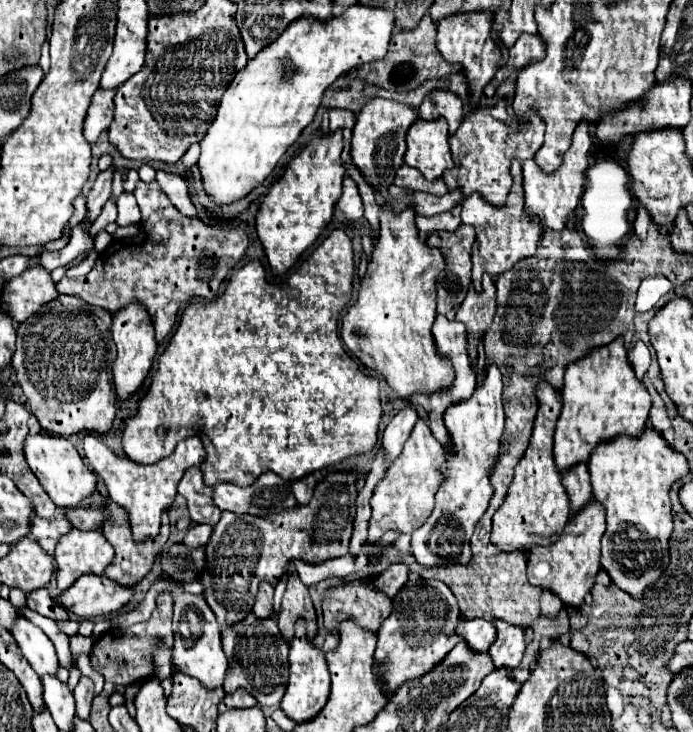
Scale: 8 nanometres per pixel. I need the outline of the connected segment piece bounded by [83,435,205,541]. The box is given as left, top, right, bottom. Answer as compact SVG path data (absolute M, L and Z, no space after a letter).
M85 435L83 447L85 447L87 463L105 481L109 499L127 511L131 533L133 533L135 541L155 539L159 535L161 515L173 507L173 501L177 495L177 485L179 485L179 479L183 477L183 471L187 471L189 467L201 465L205 459L205 449L203 449L199 437L189 437L189 439L181 441L173 455L161 459L155 465L139 465L127 457L115 455L97 435Z

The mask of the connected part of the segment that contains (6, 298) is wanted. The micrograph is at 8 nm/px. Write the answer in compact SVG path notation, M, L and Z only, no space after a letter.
M35 265L5 283L1 307L13 321L23 323L31 315L39 313L43 305L57 299L57 295L59 293L51 281L51 275L43 267Z

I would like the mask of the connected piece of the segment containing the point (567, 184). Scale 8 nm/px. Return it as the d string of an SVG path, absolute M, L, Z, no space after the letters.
M579 123L579 127L575 129L573 135L573 147L569 147L569 151L563 157L561 167L547 175L543 173L537 163L533 159L523 163L523 185L525 185L525 211L527 215L531 215L531 219L537 219L541 225L541 231L563 231L571 219L571 215L575 213L581 195L585 191L585 183L587 183L587 169L589 169L589 151L591 151L591 133L589 133L589 125L587 123Z

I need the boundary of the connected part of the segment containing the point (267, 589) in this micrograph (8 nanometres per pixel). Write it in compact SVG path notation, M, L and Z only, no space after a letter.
M261 583L259 585L259 593L257 593L255 607L253 607L253 615L259 617L259 619L273 617L273 585L271 583Z

